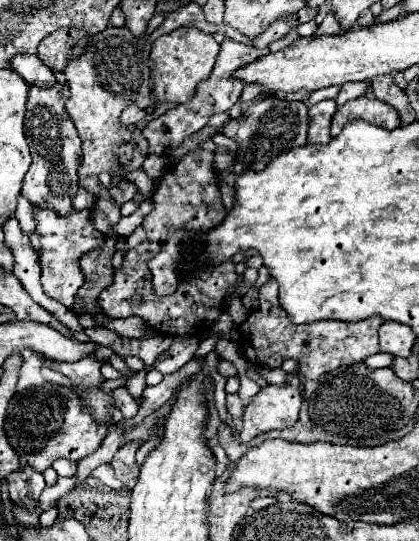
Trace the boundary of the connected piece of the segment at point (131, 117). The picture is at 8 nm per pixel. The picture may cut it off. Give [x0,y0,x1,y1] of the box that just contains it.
[122,106,146,126]

